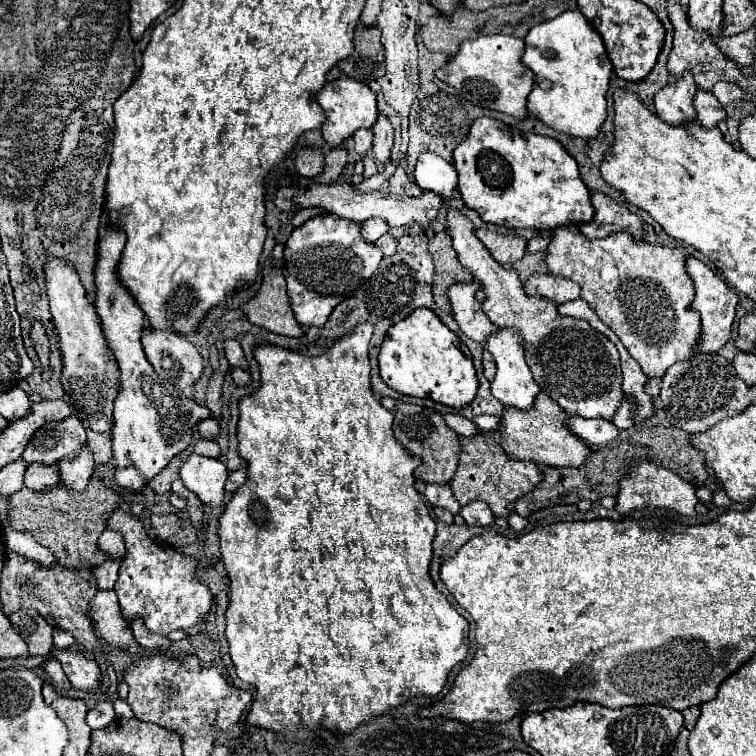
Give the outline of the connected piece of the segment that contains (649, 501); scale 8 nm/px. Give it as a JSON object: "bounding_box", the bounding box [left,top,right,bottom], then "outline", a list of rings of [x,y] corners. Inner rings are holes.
{"bounding_box":[616,460,698,518],"outline":[[[644,460],[644,462],[638,462],[634,466],[634,470],[630,470],[630,476],[622,480],[620,492],[616,496],[616,510],[620,514],[630,514],[630,512],[642,510],[642,508],[666,508],[676,514],[692,518],[692,516],[696,516],[696,512],[694,512],[696,502],[698,502],[698,498],[694,494],[694,486],[690,486],[678,474]]]}

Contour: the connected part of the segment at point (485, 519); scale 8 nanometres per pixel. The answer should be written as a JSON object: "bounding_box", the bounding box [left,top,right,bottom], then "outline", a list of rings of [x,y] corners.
{"bounding_box":[460,502,494,528],"outline":[[[472,502],[468,506],[464,506],[460,510],[460,516],[464,518],[464,522],[468,526],[480,526],[480,528],[486,528],[490,524],[494,524],[494,514],[492,510],[488,508],[486,502]]]}

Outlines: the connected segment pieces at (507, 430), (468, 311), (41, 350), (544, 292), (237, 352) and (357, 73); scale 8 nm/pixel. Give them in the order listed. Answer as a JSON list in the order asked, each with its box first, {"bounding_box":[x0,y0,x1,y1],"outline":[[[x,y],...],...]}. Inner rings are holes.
[{"bounding_box":[502,392,592,468],"outline":[[[540,392],[536,396],[534,408],[532,410],[518,410],[518,408],[506,408],[502,414],[502,446],[508,452],[510,458],[518,460],[530,460],[536,464],[546,464],[546,466],[570,466],[578,468],[590,458],[592,450],[586,446],[580,438],[574,438],[566,426],[562,426],[562,414],[568,414],[562,410],[550,396]]]},{"bounding_box":[448,280,498,344],"outline":[[[476,280],[470,284],[454,284],[448,290],[448,296],[454,310],[454,320],[458,322],[460,330],[468,338],[482,344],[498,328],[494,328],[494,324],[488,322],[486,314],[482,312],[482,306],[474,300],[476,290],[480,290],[480,284]]]},{"bounding_box":[30,324,50,368],"outline":[[[34,324],[32,326],[32,334],[30,334],[30,340],[32,340],[32,344],[34,344],[34,350],[38,352],[38,356],[40,356],[40,362],[42,362],[42,366],[46,368],[48,364],[48,356],[50,356],[50,350],[48,350],[48,336],[46,336],[46,332],[44,332],[44,328],[42,328],[42,324]]]},{"bounding_box":[524,274,580,304],"outline":[[[532,274],[524,284],[524,292],[528,296],[538,294],[542,298],[550,298],[556,304],[580,298],[580,286],[576,282],[570,282],[566,278],[556,278],[552,274]]]},{"bounding_box":[224,340,248,370],"outline":[[[226,340],[226,342],[224,342],[224,350],[226,350],[228,362],[230,362],[234,368],[244,368],[244,370],[248,370],[248,362],[246,362],[246,356],[244,356],[244,352],[242,352],[242,346],[240,346],[236,340]]]},{"bounding_box":[338,28,384,84],"outline":[[[356,28],[354,34],[354,52],[338,62],[338,68],[348,76],[362,84],[370,84],[384,76],[384,48],[380,44],[380,30],[372,28]]]}]

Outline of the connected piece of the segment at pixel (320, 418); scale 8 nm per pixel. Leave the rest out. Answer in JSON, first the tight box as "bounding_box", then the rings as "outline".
{"bounding_box":[220,324,470,744],"outline":[[[358,324],[356,330],[344,338],[340,338],[326,354],[318,356],[318,358],[308,358],[308,356],[302,356],[302,354],[296,354],[296,352],[290,352],[290,350],[284,350],[284,348],[278,348],[278,346],[260,346],[254,350],[254,358],[258,360],[260,364],[260,370],[262,370],[262,384],[260,388],[252,394],[252,396],[246,396],[240,400],[240,422],[238,422],[238,452],[240,456],[248,462],[248,480],[244,486],[240,486],[232,500],[226,504],[224,508],[224,514],[220,516],[220,550],[222,550],[222,560],[224,560],[224,566],[226,566],[226,572],[228,572],[228,578],[230,578],[230,604],[228,604],[228,610],[226,610],[226,640],[228,640],[228,646],[230,646],[230,658],[236,666],[236,674],[240,676],[242,682],[250,684],[252,690],[254,690],[254,702],[252,702],[252,708],[250,708],[250,714],[246,718],[246,724],[248,726],[260,726],[260,728],[266,728],[266,730],[272,730],[276,736],[284,738],[286,742],[290,744],[324,744],[326,740],[322,736],[318,736],[320,730],[332,730],[332,732],[340,732],[340,734],[352,734],[352,730],[356,730],[358,726],[366,724],[368,720],[372,718],[380,718],[380,716],[386,716],[390,714],[392,710],[396,710],[398,706],[402,706],[404,702],[408,702],[410,698],[416,698],[416,696],[436,696],[440,694],[440,690],[444,688],[446,680],[448,680],[448,674],[450,670],[460,664],[466,654],[468,654],[468,648],[470,648],[470,638],[468,638],[468,630],[470,630],[470,624],[464,616],[460,616],[454,606],[446,600],[446,596],[442,592],[436,590],[432,578],[430,578],[430,562],[432,562],[432,540],[436,536],[436,522],[430,518],[428,514],[428,508],[422,500],[422,496],[416,492],[414,488],[414,476],[412,472],[420,466],[420,458],[416,456],[410,456],[394,438],[392,434],[392,414],[372,396],[372,390],[370,390],[370,360],[368,360],[368,342],[370,342],[370,336],[372,336],[372,324]]]}

